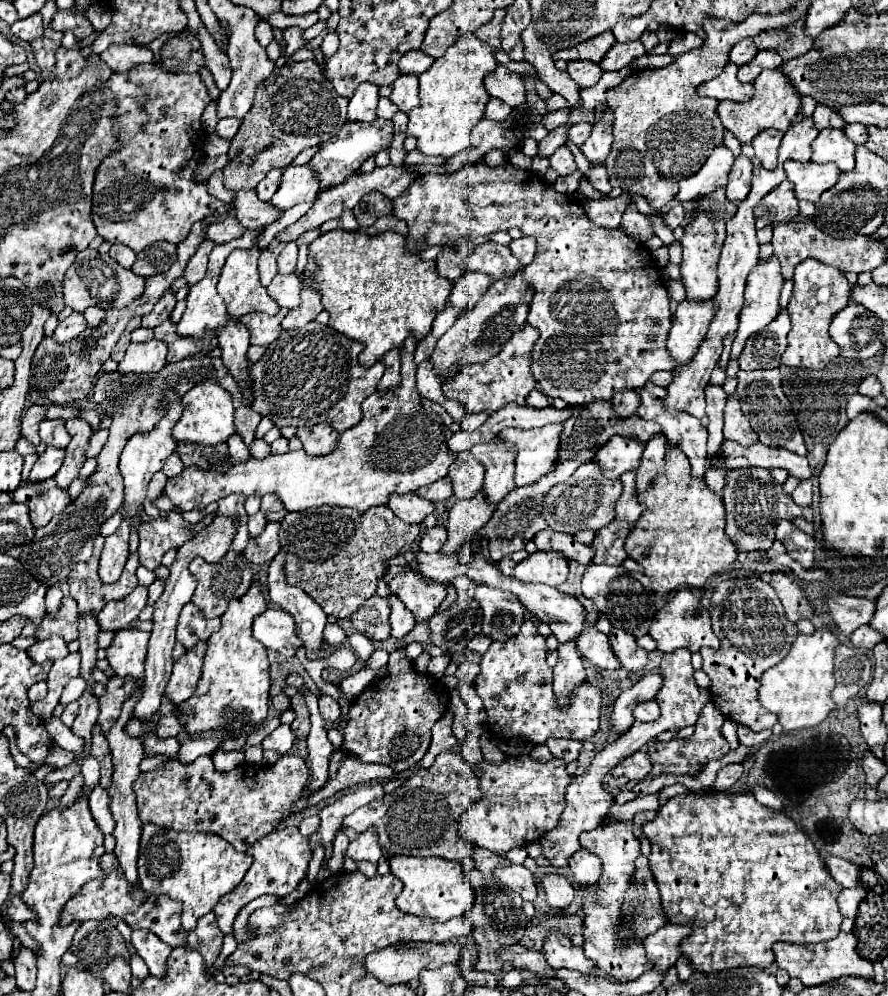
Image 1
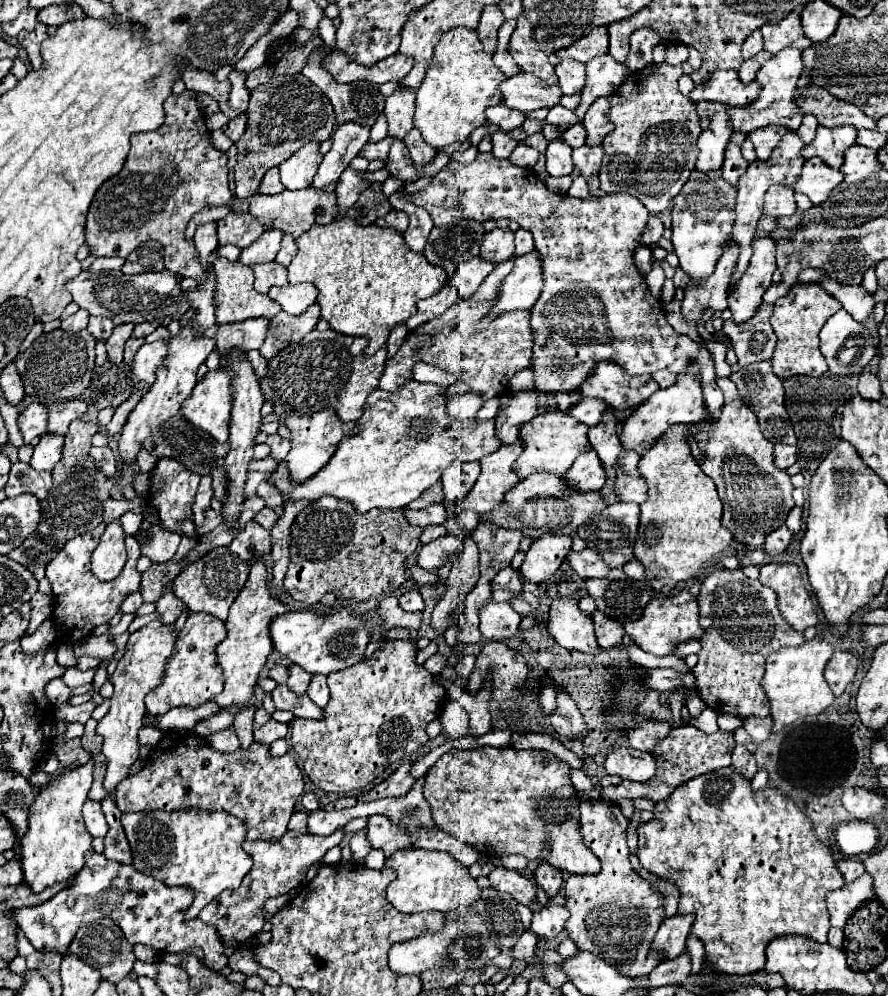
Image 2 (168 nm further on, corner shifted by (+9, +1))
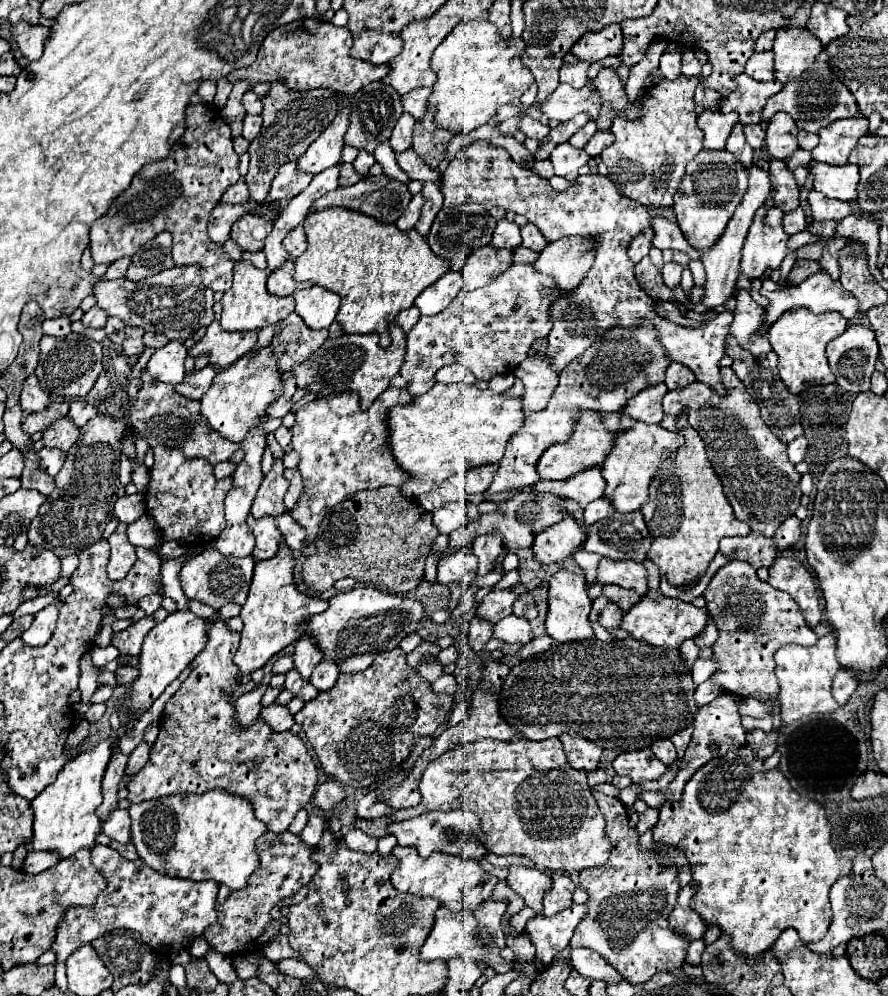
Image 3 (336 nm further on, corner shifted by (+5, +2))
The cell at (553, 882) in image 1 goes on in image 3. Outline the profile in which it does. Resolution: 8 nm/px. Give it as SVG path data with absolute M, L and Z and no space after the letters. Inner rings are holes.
M571 905L553 917L535 915L525 933L531 937L533 945L537 947L537 959L543 965L549 965L571 941L575 927L587 915L587 905Z

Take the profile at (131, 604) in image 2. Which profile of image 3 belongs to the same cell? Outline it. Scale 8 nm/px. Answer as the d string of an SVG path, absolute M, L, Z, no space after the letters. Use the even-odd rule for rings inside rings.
M153 593L153 595L145 595L145 599L141 599L137 605L139 605L147 615L153 615L153 613L161 607L161 601L163 601L163 595L161 595L161 593Z

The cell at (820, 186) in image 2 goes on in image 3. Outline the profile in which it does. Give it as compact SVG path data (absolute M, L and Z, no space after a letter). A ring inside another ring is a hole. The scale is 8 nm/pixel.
M813 161L809 171L815 177L815 191L823 193L829 199L853 201L857 199L857 185L859 185L859 167L853 163L835 167L827 163Z

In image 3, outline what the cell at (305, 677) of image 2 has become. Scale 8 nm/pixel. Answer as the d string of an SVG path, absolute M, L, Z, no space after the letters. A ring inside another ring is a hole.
M301 635L299 641L295 643L293 659L295 659L295 667L303 675L303 679L309 679L313 667L323 659L323 655L321 655L321 649L317 647L317 641L313 637Z

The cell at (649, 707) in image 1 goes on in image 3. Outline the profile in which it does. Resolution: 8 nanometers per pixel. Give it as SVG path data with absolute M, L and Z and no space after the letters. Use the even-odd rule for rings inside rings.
M659 739L659 741L655 741L655 743L651 745L651 751L653 751L653 755L655 755L661 763L665 763L665 765L671 765L671 763L677 759L677 751L675 751L671 739Z

